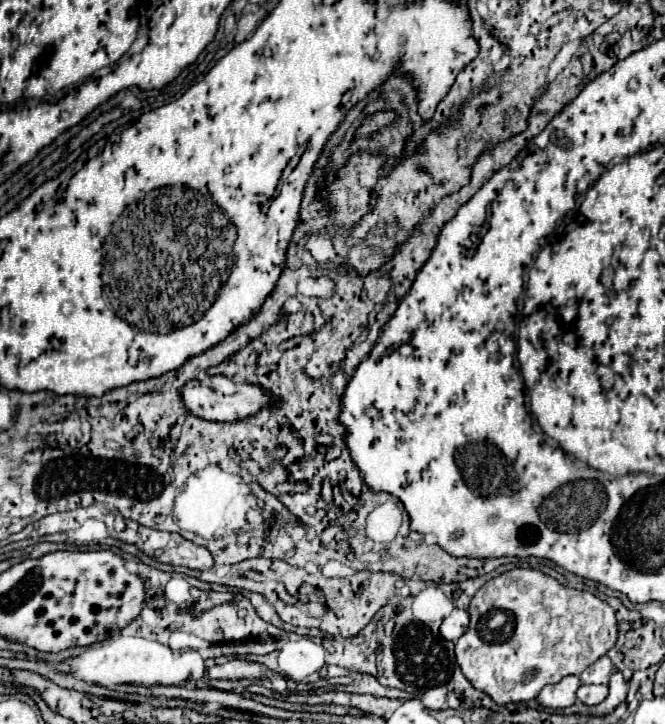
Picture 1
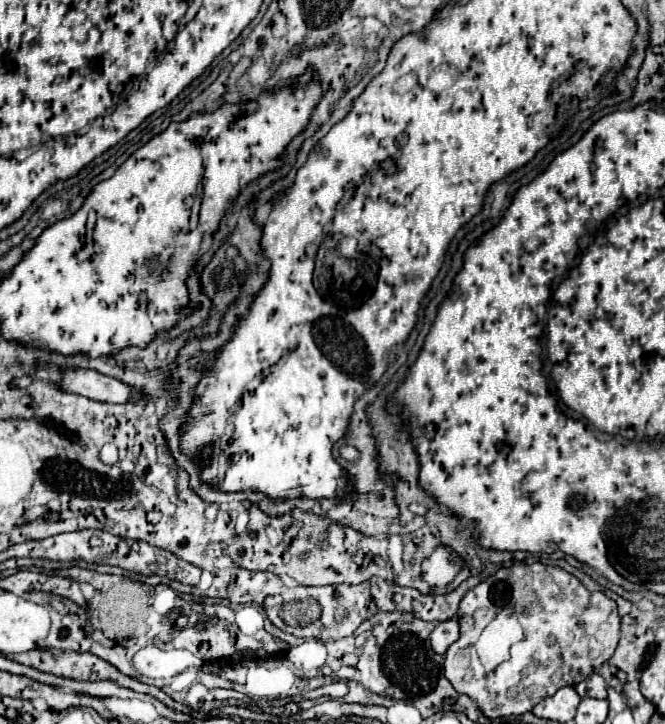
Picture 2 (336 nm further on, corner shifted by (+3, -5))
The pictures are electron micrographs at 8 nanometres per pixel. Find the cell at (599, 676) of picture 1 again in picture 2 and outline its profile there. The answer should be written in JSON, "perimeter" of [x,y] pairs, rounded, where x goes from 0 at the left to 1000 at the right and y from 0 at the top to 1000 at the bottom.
{"perimeter":[[[889,930],[883,938],[877,938],[865,954],[871,963],[895,963],[895,965],[913,965],[913,946],[910,938],[901,930]]]}

